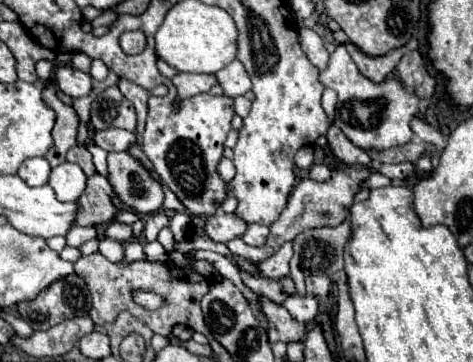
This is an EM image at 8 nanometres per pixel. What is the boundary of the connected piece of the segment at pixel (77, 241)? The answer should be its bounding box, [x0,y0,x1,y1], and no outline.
[66,227,98,247]

